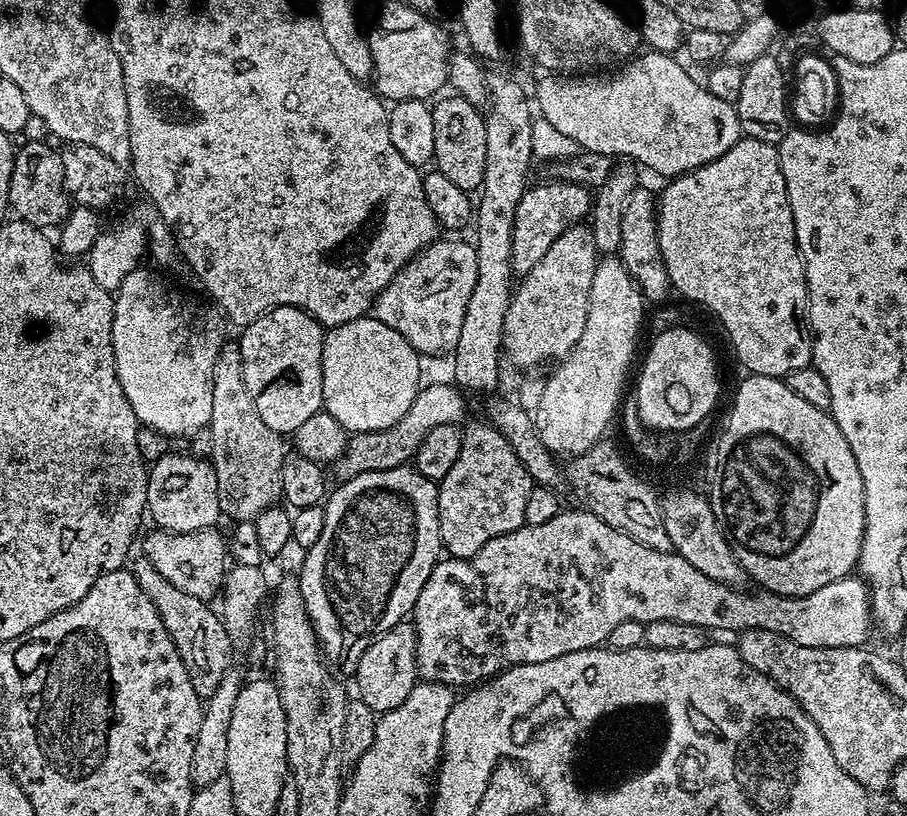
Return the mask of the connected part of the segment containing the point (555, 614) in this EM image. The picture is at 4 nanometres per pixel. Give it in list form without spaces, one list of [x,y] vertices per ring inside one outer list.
[[[562,510],[554,518],[550,518],[550,522],[525,526],[510,534],[490,538],[490,542],[486,542],[486,546],[482,546],[482,550],[478,550],[478,554],[465,560],[441,558],[436,561],[434,570],[430,574],[430,578],[426,578],[426,586],[424,587],[425,593],[431,596],[432,592],[432,608],[420,606],[414,612],[414,617],[416,616],[416,620],[414,619],[416,674],[421,681],[430,684],[447,684],[453,689],[464,690],[469,686],[490,680],[508,668],[519,664],[550,662],[550,658],[562,658],[571,652],[603,645],[608,639],[610,630],[614,630],[614,626],[627,620],[637,620],[645,625],[659,620],[669,620],[670,622],[689,624],[703,630],[717,628],[720,632],[733,632],[733,634],[739,634],[746,630],[770,630],[774,634],[782,634],[786,638],[790,638],[790,642],[798,642],[798,646],[810,646],[811,648],[859,648],[869,643],[868,631],[871,633],[874,628],[872,610],[868,602],[868,588],[859,575],[843,576],[842,579],[821,586],[819,590],[814,590],[805,596],[777,596],[776,593],[767,590],[756,590],[756,593],[751,596],[748,592],[740,592],[744,590],[739,587],[723,584],[714,578],[706,578],[706,574],[702,574],[702,570],[694,570],[694,566],[690,566],[690,562],[686,562],[686,558],[676,555],[671,550],[666,552],[654,550],[650,546],[638,542],[634,537],[626,535],[625,532],[620,532],[614,526],[602,522],[602,518],[598,518],[592,512],[579,511]]]

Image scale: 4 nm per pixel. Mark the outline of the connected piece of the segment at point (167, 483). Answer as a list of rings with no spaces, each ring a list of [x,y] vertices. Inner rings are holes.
[[[169,451],[162,458],[151,461],[150,467],[148,468],[148,489],[146,490],[146,498],[148,499],[148,507],[146,509],[147,515],[152,516],[152,520],[157,529],[166,532],[201,532],[203,528],[216,528],[218,522],[216,519],[221,519],[222,513],[220,510],[220,503],[218,502],[218,478],[216,472],[211,466],[211,463],[207,459],[199,460],[196,456],[183,456],[180,452]]]

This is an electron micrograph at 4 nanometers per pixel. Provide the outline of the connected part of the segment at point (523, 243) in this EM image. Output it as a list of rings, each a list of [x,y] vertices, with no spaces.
[[[556,178],[549,184],[533,183],[522,194],[522,202],[518,202],[518,210],[514,214],[514,236],[512,237],[512,267],[517,273],[523,274],[534,270],[534,266],[538,266],[538,262],[542,258],[542,254],[546,254],[546,250],[550,250],[550,246],[554,246],[554,241],[561,234],[566,234],[566,230],[577,227],[581,223],[580,220],[589,215],[593,205],[593,193],[589,191],[583,184],[574,184],[563,178]]]

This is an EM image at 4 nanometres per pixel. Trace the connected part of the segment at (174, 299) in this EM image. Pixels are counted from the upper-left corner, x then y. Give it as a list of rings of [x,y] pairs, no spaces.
[[[147,266],[126,274],[114,299],[112,345],[116,373],[137,421],[143,427],[161,432],[166,438],[184,436],[199,428],[207,429],[214,410],[214,366],[220,357],[220,347],[226,342],[226,336],[216,329],[215,318],[206,309],[191,304],[186,297],[171,292]]]

